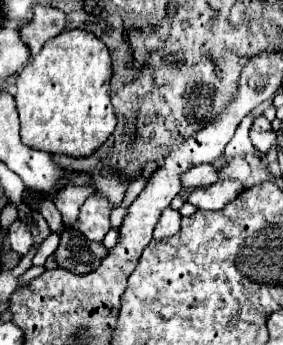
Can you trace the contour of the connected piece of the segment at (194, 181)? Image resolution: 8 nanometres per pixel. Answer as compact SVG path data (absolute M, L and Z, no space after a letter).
M202 164L202 166L196 166L192 168L186 176L184 176L184 184L182 188L186 190L194 190L194 188L202 188L206 186L208 182L218 182L220 176L218 176L218 170L212 166L212 164Z

